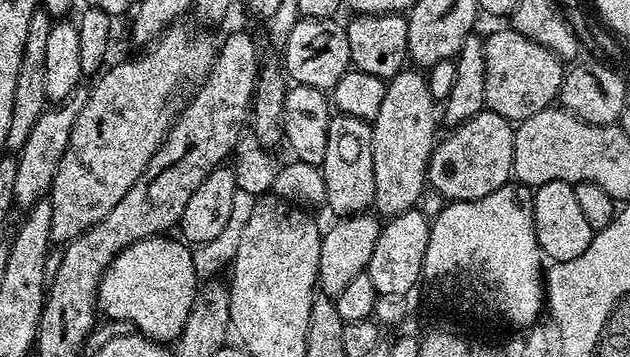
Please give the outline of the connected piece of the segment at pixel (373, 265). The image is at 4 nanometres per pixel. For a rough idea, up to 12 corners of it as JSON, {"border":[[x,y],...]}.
{"border":[[420,208],[381,225],[366,271],[377,295],[422,282],[430,218]]}

